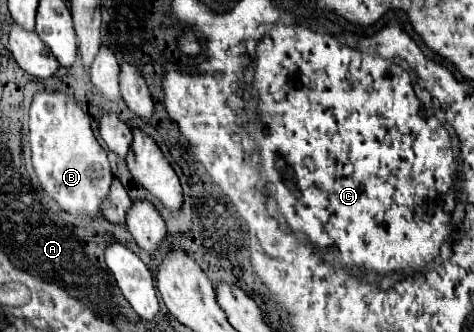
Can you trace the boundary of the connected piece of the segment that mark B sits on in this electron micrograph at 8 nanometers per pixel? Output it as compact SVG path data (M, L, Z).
M48 90L34 94L30 106L30 144L38 180L60 208L78 216L94 216L102 212L112 172L106 150L100 146L90 128L90 116L78 106L74 96Z

